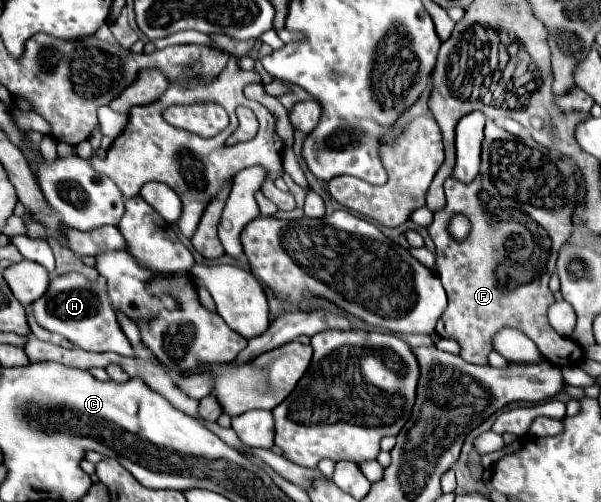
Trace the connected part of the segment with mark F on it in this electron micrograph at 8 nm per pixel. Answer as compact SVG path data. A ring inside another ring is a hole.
M491 118L485 122L485 140L481 150L481 172L469 182L457 182L455 178L445 180L447 206L435 212L433 224L427 228L431 240L435 242L437 254L437 274L449 298L447 310L437 322L437 332L441 338L451 338L461 346L459 356L469 364L487 364L489 352L493 352L493 336L503 328L517 328L527 334L541 354L555 366L579 366L583 360L583 350L577 342L559 336L547 322L547 308L553 304L553 294L547 286L549 276L555 272L557 252L571 234L571 214L577 204L579 176L573 160L557 154L557 150L547 150L535 140L521 140ZM453 214L465 214L471 222L469 238L455 240L449 234L449 222Z

